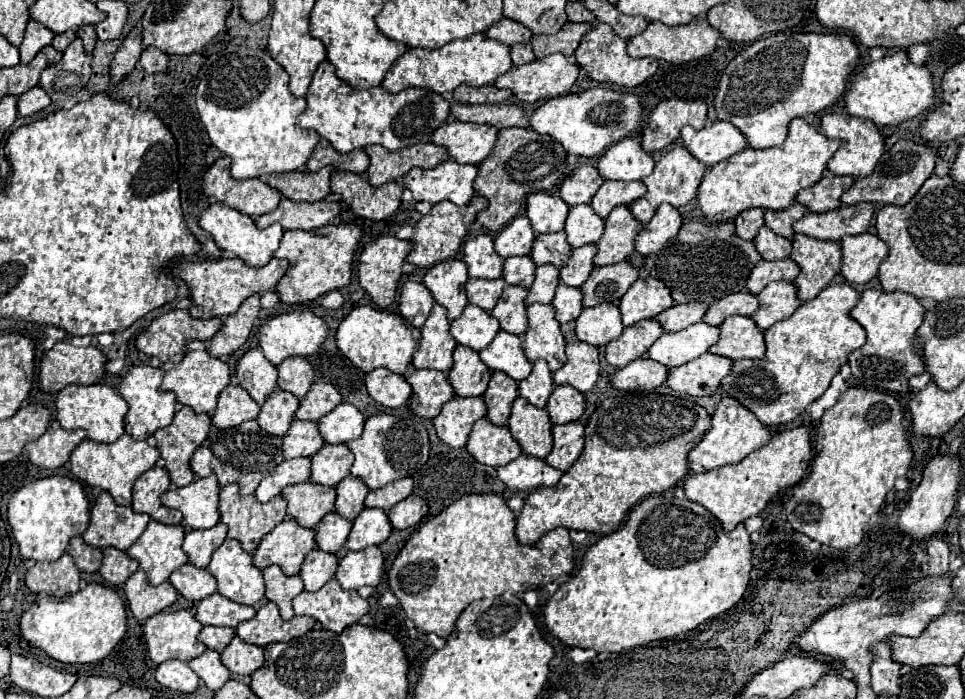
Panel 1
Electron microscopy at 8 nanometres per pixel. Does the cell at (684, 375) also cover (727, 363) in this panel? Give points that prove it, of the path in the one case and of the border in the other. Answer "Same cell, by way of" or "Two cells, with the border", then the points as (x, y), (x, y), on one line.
Same cell, by way of (685, 376)

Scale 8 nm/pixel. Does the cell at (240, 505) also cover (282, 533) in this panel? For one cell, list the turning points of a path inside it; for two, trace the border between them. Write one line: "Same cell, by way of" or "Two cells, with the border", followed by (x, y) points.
Two cells, with the border (253, 555), (257, 546), (263, 541), (263, 538), (268, 536), (269, 532), (272, 532), (277, 524), (281, 524), (289, 516)

